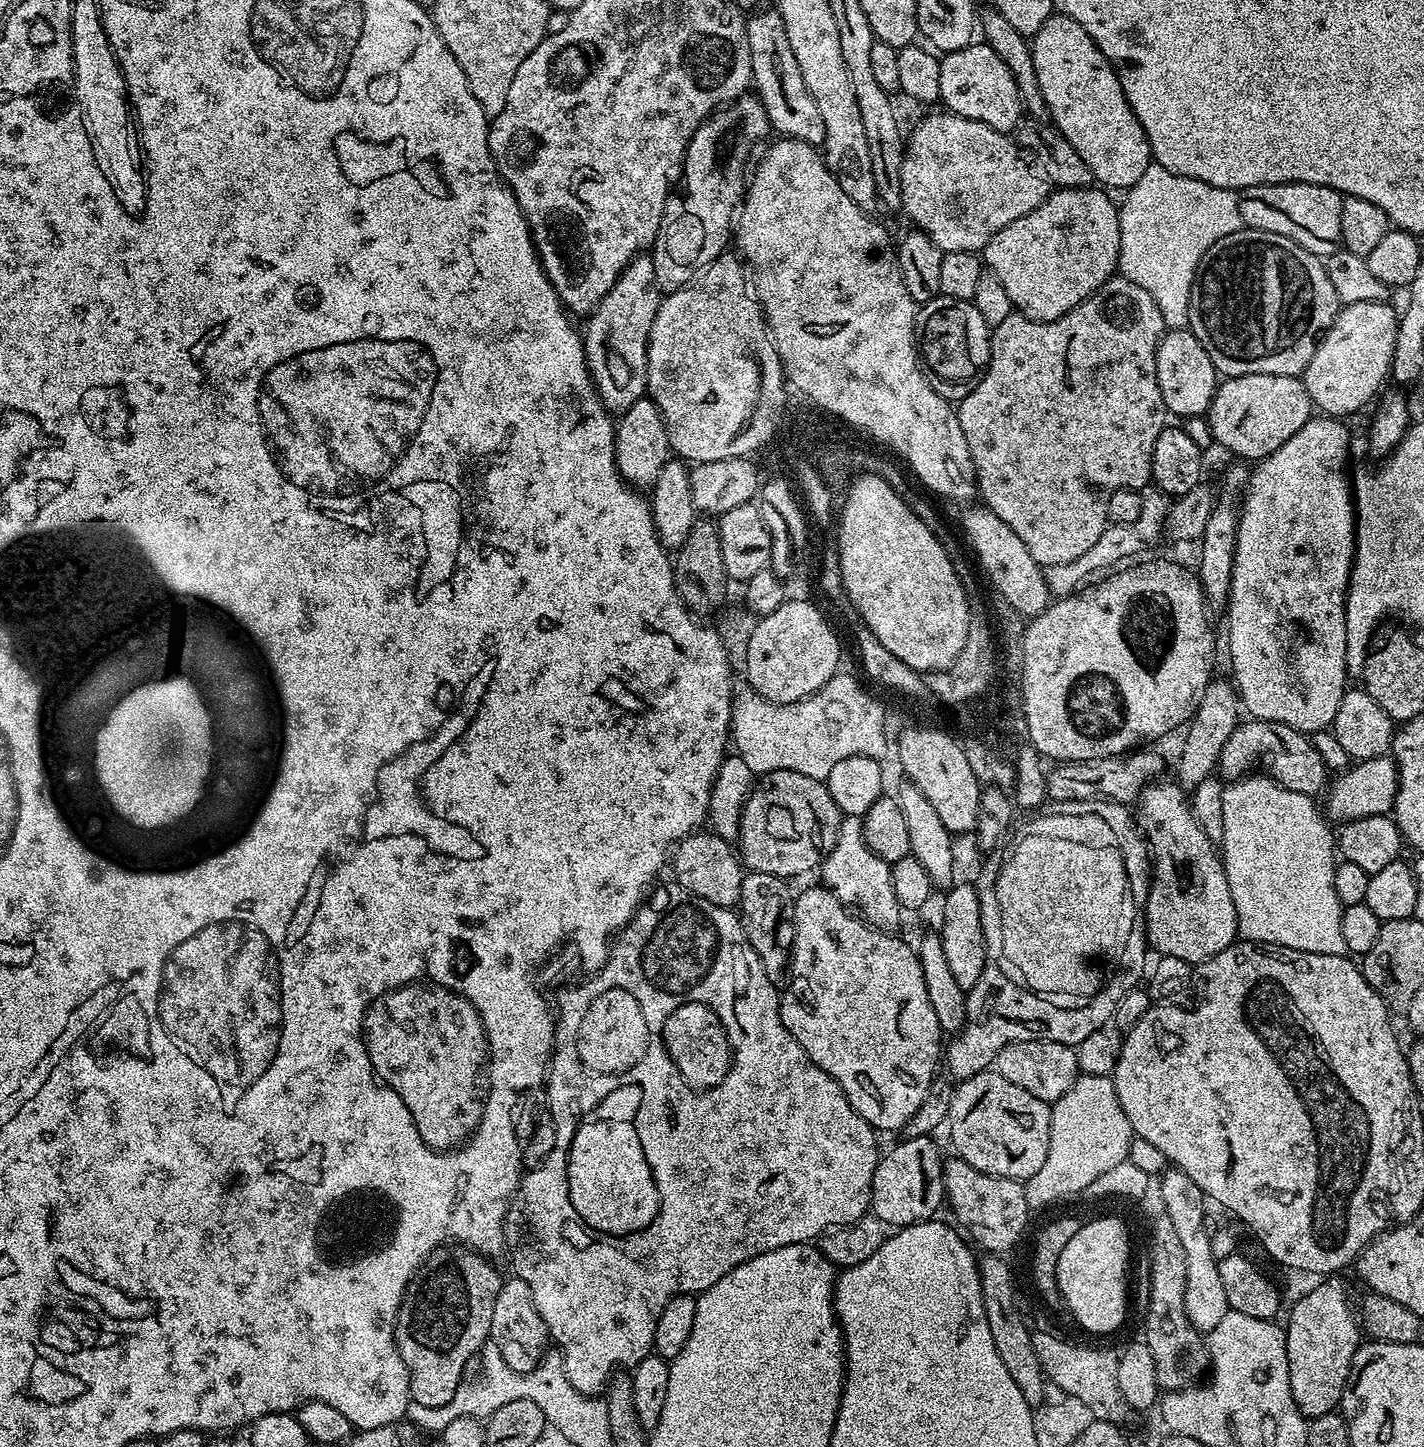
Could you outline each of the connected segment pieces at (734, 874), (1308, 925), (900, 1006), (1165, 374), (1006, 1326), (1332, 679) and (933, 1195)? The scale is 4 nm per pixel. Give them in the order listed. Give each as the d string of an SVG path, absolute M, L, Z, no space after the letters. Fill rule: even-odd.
M698 830L681 839L671 851L670 864L674 866L675 883L692 895L723 908L732 908L739 903L743 867L731 843L710 830Z
M1249 774L1235 782L1229 783L1224 789L1224 801L1222 809L1225 822L1224 837L1222 839L1222 859L1224 869L1230 882L1230 898L1234 898L1234 910L1238 918L1238 932L1245 941L1266 944L1277 948L1293 948L1303 952L1313 952L1314 954L1334 954L1343 956L1348 952L1346 941L1342 939L1342 922L1340 913L1342 905L1338 894L1336 893L1336 883L1334 874L1338 863L1334 855L1334 832L1331 832L1329 821L1325 813L1315 808L1313 801L1309 797L1298 794L1297 792L1288 792L1281 788L1271 776L1267 774Z
M823 886L808 888L801 896L797 895L794 900L794 931L790 937L790 976L792 981L788 984L788 989L783 989L780 997L780 1017L795 1040L806 1050L808 1057L814 1061L819 1068L826 1070L838 1086L846 1094L846 1098L852 1103L852 1109L858 1115L872 1125L873 1129L881 1133L892 1132L903 1129L907 1120L915 1114L922 1106L923 1100L930 1090L933 1077L937 1075L938 1065L942 1060L942 1031L939 1026L938 1017L934 1014L934 1009L930 1006L929 995L926 994L926 983L923 981L922 966L920 965L917 953L913 945L908 945L906 941L899 940L887 931L873 928L870 924L865 924L863 920L857 918L848 909L840 905L834 898L834 894Z
M1188 328L1165 331L1160 337L1160 346L1156 349L1156 377L1162 390L1162 402L1169 413L1179 418L1203 417L1216 393L1218 373L1210 354L1194 338Z
M984 1254L979 1257L978 1267L980 1285L984 1294L984 1309L986 1318L990 1322L990 1334L994 1334L994 1346L998 1346L998 1358L1002 1358L1010 1378L1018 1382L1018 1390L1022 1390L1022 1398L1026 1398L1028 1407L1035 1410L1045 1403L1046 1377L1034 1350L1033 1329L1028 1328L1019 1306L1016 1305L1016 1280L1012 1277L1012 1268L1004 1260L1007 1259L996 1254Z
M1323 414L1317 415L1315 418L1306 422L1306 426L1302 426L1302 430L1298 430L1298 434L1294 434L1294 438L1290 438L1278 446L1278 450L1274 450L1274 454L1270 454L1266 459L1259 461L1251 469L1248 477L1248 483L1242 493L1242 511L1240 512L1240 521L1236 527L1236 545L1234 546L1234 560L1232 562L1232 581L1230 582L1230 590L1226 608L1228 612L1228 619L1226 625L1229 628L1230 636L1230 654L1232 660L1230 663L1230 670L1236 675L1234 679L1235 687L1238 689L1239 699L1242 701L1243 711L1253 720L1277 720L1279 724L1285 724L1291 728L1297 728L1299 732L1311 734L1314 732L1323 732L1329 727L1334 718L1334 714L1338 714L1338 702L1342 702L1346 691L1344 683L1350 679L1348 671L1348 635L1346 634L1346 622L1344 621L1344 602L1348 595L1348 580L1352 576L1352 562L1356 554L1356 525L1358 523L1357 513L1354 511L1354 488L1350 483L1350 476L1348 480L1348 432L1343 428L1341 421L1336 418L1329 418Z
M931 1135L901 1139L888 1153L876 1161L872 1179L871 1215L886 1226L899 1230L910 1224L922 1224L937 1215L940 1204L945 1203L944 1160L936 1149ZM893 1224L893 1225L892 1225Z

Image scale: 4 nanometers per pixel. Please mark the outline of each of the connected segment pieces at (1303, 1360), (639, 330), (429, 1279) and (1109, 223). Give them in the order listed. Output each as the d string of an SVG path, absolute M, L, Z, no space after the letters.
M1324 1278L1317 1288L1312 1288L1292 1308L1288 1316L1284 1341L1286 1342L1286 1358L1290 1374L1290 1394L1294 1398L1296 1408L1306 1418L1321 1416L1327 1412L1337 1411L1339 1402L1344 1396L1344 1388L1348 1385L1348 1375L1352 1369L1352 1359L1356 1349L1362 1343L1362 1329L1358 1323L1357 1313L1348 1305L1348 1296L1344 1293L1344 1284L1340 1278Z
M641 254L624 267L606 298L602 298L600 305L587 317L588 325L582 328L584 361L596 394L609 413L622 414L630 410L634 402L645 399L650 326L658 314L661 299L651 255Z
M448 1246L443 1252L444 1264L421 1264L408 1283L394 1329L396 1349L408 1367L410 1400L430 1407L450 1402L468 1359L490 1340L494 1302L502 1283L502 1275L489 1257L467 1246Z
M1096 186L1087 188L1056 188L1049 191L1039 206L1022 218L1010 222L982 250L987 271L1002 282L1013 309L1027 320L1045 324L1062 318L1099 292L1103 284L1113 279L1120 258L1120 213L1107 191Z

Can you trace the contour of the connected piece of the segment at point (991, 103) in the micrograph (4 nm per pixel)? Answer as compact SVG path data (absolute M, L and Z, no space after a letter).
M971 42L965 48L945 52L940 56L940 100L947 111L970 118L974 122L982 122L1005 134L1011 133L1022 120L1018 86L1015 85L1010 68L989 44L983 42Z

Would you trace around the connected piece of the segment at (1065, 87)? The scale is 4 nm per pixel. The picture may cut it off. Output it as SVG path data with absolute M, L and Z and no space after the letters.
M1063 14L1048 16L1046 22L1042 22L1040 29L1030 38L1030 45L1038 86L1045 98L1051 123L1057 132L1063 134L1066 142L1070 142L1070 146L1078 150L1078 158L1082 158L1082 162L1090 166L1093 181L1108 190L1127 190L1135 186L1138 178L1142 178L1149 164L1153 163L1152 151L1134 110L1130 110L1130 102L1126 102L1126 94L1112 63L1102 55L1100 47L1090 38L1090 34L1086 34L1086 30L1082 30L1082 26L1074 22L1074 18Z

